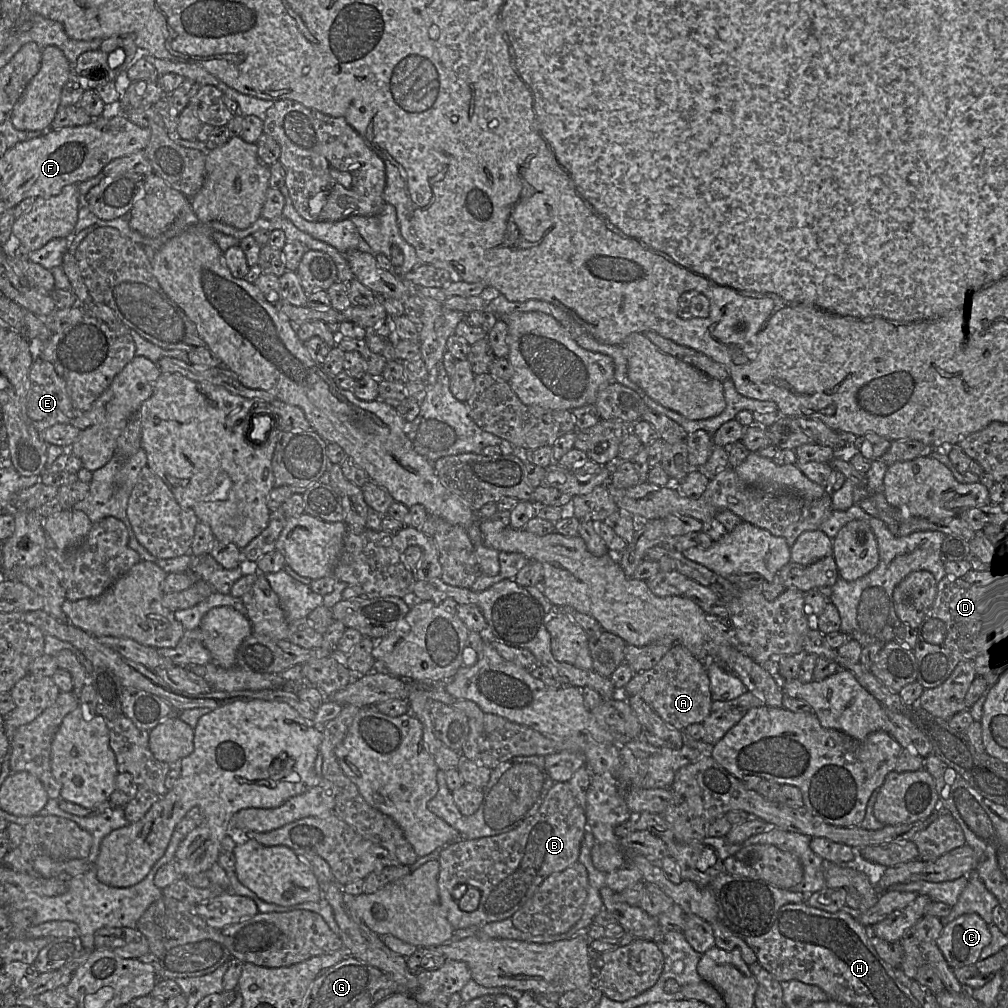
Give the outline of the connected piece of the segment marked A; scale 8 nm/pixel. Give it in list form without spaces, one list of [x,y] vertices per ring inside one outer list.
[[[673,645],[654,668],[636,673],[624,689],[618,696],[622,695],[624,699],[639,696],[667,724],[679,731],[692,724],[702,724],[711,714],[713,700],[706,665],[681,645]]]

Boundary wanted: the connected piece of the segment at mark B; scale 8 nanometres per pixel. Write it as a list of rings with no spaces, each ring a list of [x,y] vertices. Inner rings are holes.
[[[557,782],[547,792],[539,809],[516,829],[496,836],[450,843],[439,851],[438,892],[440,906],[454,930],[480,927],[483,924],[511,918],[532,898],[543,881],[578,862],[581,843],[587,831],[587,818],[570,790],[568,782]],[[467,885],[481,893],[480,904],[475,911],[462,911],[453,897],[454,889]]]

